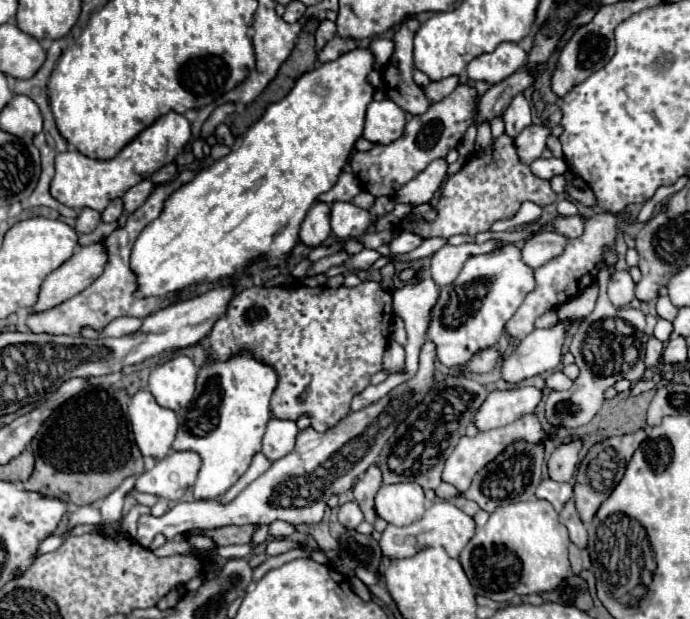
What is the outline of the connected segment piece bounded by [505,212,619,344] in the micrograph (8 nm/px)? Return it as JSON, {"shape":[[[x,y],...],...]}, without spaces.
{"shape":[[[601,212],[591,218],[583,218],[583,224],[585,224],[583,234],[579,238],[569,238],[565,250],[557,258],[535,268],[535,290],[525,296],[523,304],[517,308],[517,312],[511,316],[511,320],[505,324],[505,334],[515,344],[519,344],[529,332],[535,330],[535,320],[539,316],[543,316],[547,310],[563,306],[571,298],[579,296],[587,286],[597,282],[597,276],[605,264],[609,268],[613,268],[617,264],[617,252],[615,252],[617,218],[619,218],[619,214],[613,214],[613,212]]]}

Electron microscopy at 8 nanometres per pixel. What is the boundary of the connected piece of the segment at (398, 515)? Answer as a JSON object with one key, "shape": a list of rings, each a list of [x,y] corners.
{"shape":[[[415,482],[381,486],[375,496],[377,516],[395,526],[407,526],[425,512],[423,488]]]}

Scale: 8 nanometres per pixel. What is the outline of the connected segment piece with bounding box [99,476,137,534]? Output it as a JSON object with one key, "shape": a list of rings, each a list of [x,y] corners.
{"shape":[[[129,476],[123,480],[123,484],[119,488],[115,488],[105,500],[99,502],[99,512],[101,512],[101,524],[103,524],[103,530],[107,534],[115,534],[111,524],[119,522],[123,518],[121,510],[123,510],[123,498],[133,490],[135,486],[135,478],[137,476]]]}

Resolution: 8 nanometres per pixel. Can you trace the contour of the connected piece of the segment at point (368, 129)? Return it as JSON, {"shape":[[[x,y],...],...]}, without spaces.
{"shape":[[[373,100],[367,106],[363,138],[373,144],[391,144],[403,134],[405,112],[391,100]]]}

